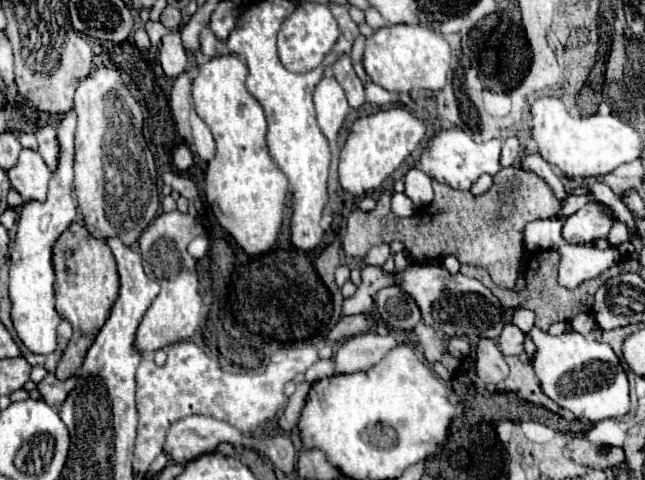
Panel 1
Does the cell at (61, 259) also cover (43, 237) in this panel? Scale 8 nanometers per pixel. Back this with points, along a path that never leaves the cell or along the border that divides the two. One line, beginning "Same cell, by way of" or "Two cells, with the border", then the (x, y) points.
Two cells, with the border (62, 317), (61, 314), (58, 314), (55, 307), (55, 274), (52, 266), (52, 246), (60, 237), (60, 234), (65, 232), (70, 224), (78, 220)

